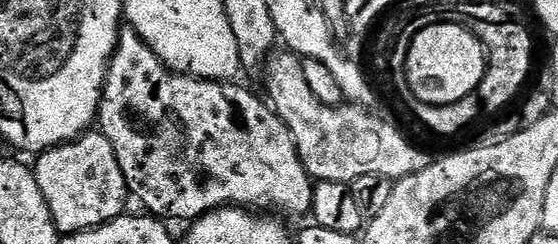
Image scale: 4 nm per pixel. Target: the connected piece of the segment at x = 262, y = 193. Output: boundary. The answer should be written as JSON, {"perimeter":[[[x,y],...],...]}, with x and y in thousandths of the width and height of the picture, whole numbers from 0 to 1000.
{"perimeter":[[[237,119],[219,123],[217,148],[210,156],[210,193],[203,209],[203,246],[195,258],[195,307],[188,324],[188,377],[181,389],[177,533],[183,553],[192,561],[192,578],[199,578],[199,611],[206,611],[206,643],[213,660],[213,693],[220,693],[220,725],[231,762],[233,803],[240,820],[247,816],[262,848],[254,852],[269,885],[287,889],[296,906],[305,906],[303,898],[344,906],[358,898],[375,865],[389,861],[391,848],[437,848],[441,857],[459,857],[468,873],[489,869],[504,889],[513,889],[511,881],[552,885],[559,869],[565,738],[536,643],[522,529],[514,529],[509,496],[498,480],[496,459],[470,393],[468,410],[464,393],[452,389],[443,361],[423,357],[425,348],[418,332],[351,324],[346,307],[323,307],[319,291],[306,287],[251,160],[244,127]]]}

